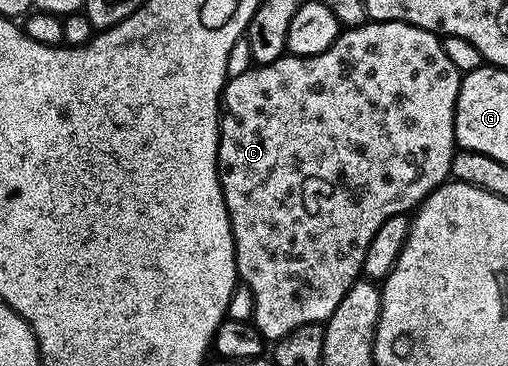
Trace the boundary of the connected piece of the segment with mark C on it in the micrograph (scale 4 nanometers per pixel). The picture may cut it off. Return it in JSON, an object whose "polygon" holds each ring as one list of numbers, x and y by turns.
{"polygon":[[368,20,361,26,344,29,339,37,336,38,335,43,329,48,325,48,325,52,321,52,317,56,305,56,302,58,296,54,286,53,283,57,273,60,273,64,268,66,252,65,250,69,241,72,236,78,230,79,227,85,224,86,221,99,221,121,219,123,219,183,223,189,225,208,229,212,231,231,233,232,235,273,238,281,242,285,247,286,249,292,252,293,251,318,253,319,253,325,259,329,260,336,268,343,280,342,282,338,289,336,289,332,293,332,302,326,326,324,333,316,333,312,337,312,337,304,341,304,345,292,349,292,349,288,362,275,365,252,369,248,369,240,373,240,373,236,377,236,377,228,381,228,381,224,385,224,385,220,389,220,393,216,414,211,438,186,442,186,444,182,451,178,451,161,457,149,455,140,455,105,459,95,460,81,459,70,453,68,453,63,449,61,449,56,445,56,445,48,440,35,429,32,425,28,417,28,413,24,405,24,404,22,372,22]]}

